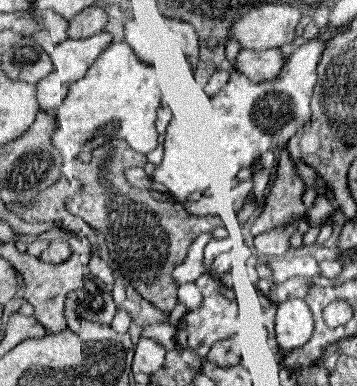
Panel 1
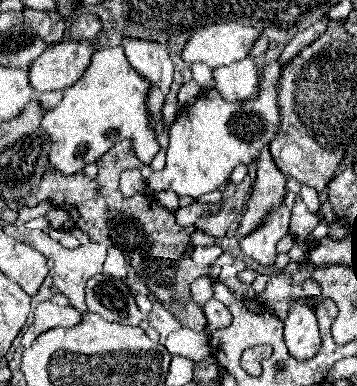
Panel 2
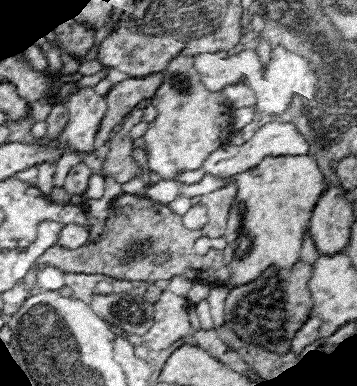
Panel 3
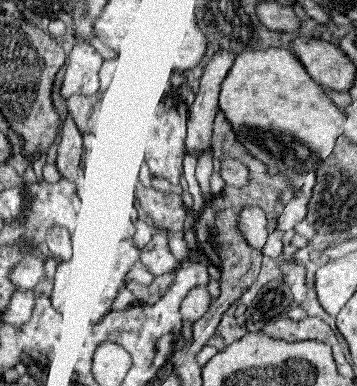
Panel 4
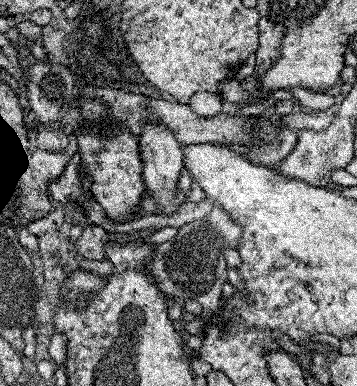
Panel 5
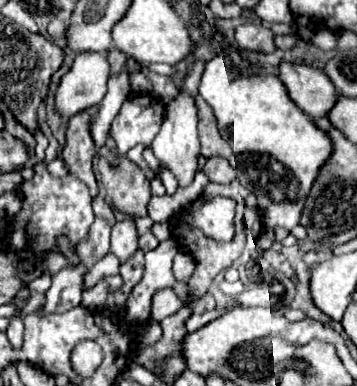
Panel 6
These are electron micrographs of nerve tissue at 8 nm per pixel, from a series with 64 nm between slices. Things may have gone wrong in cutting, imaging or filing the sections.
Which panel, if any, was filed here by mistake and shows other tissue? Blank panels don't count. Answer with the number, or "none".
5

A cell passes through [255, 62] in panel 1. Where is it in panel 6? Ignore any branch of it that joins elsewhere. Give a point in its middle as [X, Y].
[84, 86]

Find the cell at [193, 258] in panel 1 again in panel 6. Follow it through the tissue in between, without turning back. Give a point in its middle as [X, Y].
[165, 302]

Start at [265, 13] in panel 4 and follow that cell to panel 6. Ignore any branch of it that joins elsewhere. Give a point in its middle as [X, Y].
[253, 38]

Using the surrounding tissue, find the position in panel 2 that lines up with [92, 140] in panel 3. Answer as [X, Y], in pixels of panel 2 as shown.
[246, 231]

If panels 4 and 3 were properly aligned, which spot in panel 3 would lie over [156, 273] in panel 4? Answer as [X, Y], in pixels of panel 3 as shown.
[66, 189]

